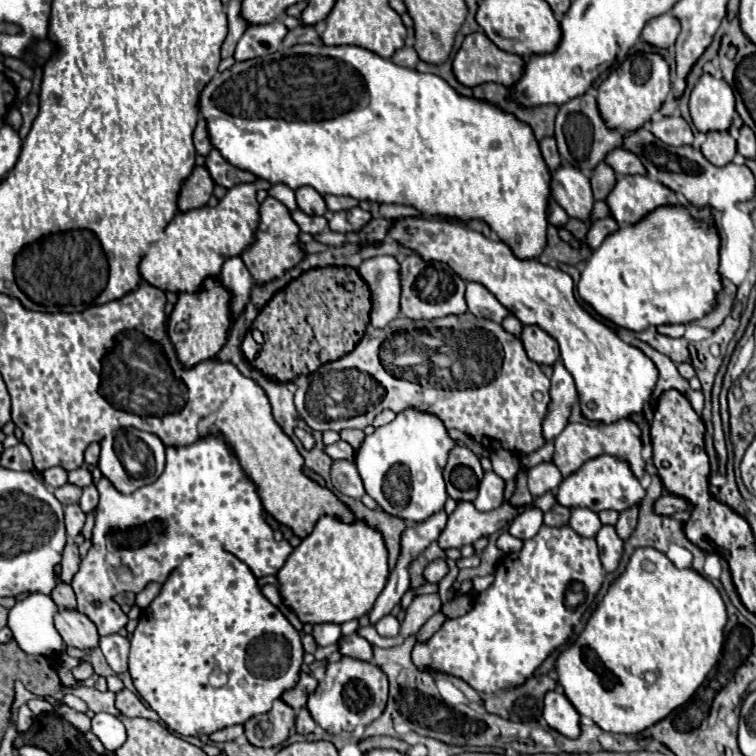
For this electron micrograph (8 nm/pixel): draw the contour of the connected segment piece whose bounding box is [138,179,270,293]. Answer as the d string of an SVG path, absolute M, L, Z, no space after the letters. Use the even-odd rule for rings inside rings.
M262 181L238 183L220 199L216 207L200 207L178 213L166 227L164 239L152 245L140 261L140 277L152 287L172 293L198 291L206 277L218 277L220 267L228 255L240 255L254 239L258 227L258 201L256 191L268 189Z

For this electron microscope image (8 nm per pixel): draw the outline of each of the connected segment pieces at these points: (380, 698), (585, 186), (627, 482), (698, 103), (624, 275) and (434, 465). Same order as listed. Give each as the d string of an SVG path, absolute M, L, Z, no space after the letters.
M342 657L336 663L326 665L326 677L318 683L316 691L308 697L308 711L312 719L328 733L354 731L358 725L366 727L376 721L388 699L388 679L384 671L372 661L360 661L354 657Z
M560 165L556 171L552 171L550 181L550 197L566 209L570 217L578 217L584 223L590 223L588 213L592 209L592 189L588 177L570 165Z
M600 455L594 459L588 459L578 471L562 479L562 483L556 489L556 501L564 507L588 507L596 513L614 509L624 511L632 505L636 505L644 497L644 489L640 487L636 475L632 473L628 461L618 459L614 455Z
M704 73L690 93L690 117L698 131L724 131L736 115L734 91L724 79Z
M662 205L646 213L638 223L610 233L602 245L592 251L578 281L578 295L604 319L630 331L644 331L650 325L686 325L702 319L718 307L718 297L724 289L718 269L720 235L714 217L708 215L706 219L698 219L684 205Z
M400 411L396 419L378 427L366 437L356 451L356 467L364 481L366 493L390 515L418 523L436 511L444 509L446 487L442 469L454 441L448 437L446 427L434 415L418 411Z

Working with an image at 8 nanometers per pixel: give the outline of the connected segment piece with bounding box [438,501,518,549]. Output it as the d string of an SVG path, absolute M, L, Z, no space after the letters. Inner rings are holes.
M460 501L454 513L448 515L448 523L438 539L438 545L442 549L460 549L462 545L478 541L482 535L492 535L516 513L518 511L512 509L510 503L502 503L498 509L492 511L478 511L472 503Z

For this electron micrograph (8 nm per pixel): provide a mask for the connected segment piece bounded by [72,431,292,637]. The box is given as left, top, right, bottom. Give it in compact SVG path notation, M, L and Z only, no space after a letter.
M216 431L200 441L184 447L166 447L166 469L160 479L148 487L140 487L132 495L120 495L108 479L96 483L100 493L100 503L96 507L96 525L92 531L92 547L80 563L78 573L72 579L72 589L78 599L78 611L86 613L97 627L100 636L118 633L124 625L118 625L122 617L108 617L108 601L124 591L140 593L150 581L164 583L172 569L176 569L182 560L199 551L215 550L219 544L224 551L236 555L242 563L250 567L256 579L264 575L278 573L286 563L292 547L288 541L276 541L272 537L272 527L264 519L264 507L258 497L254 481L242 469L238 457L228 445L226 437Z

